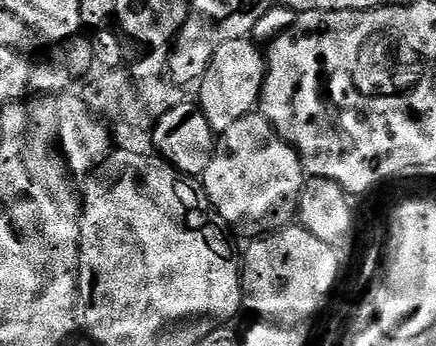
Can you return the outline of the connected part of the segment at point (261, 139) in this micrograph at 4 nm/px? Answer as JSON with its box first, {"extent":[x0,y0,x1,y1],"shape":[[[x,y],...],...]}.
{"extent":[200,113,307,233],"shape":[[[251,113],[217,136],[214,156],[200,177],[210,204],[231,229],[247,227],[254,233],[281,231],[291,226],[298,214],[298,198],[307,176],[297,151],[274,132],[260,113]]]}

